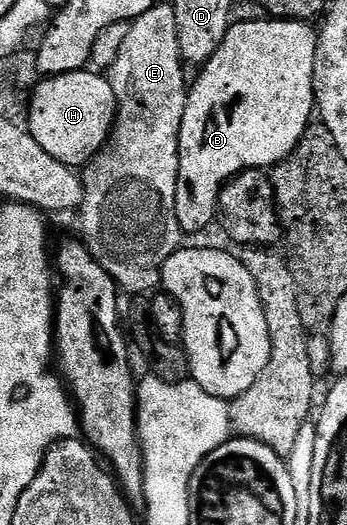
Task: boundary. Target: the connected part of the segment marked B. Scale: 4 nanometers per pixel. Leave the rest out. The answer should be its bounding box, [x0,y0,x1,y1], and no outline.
[175,19,318,235]

